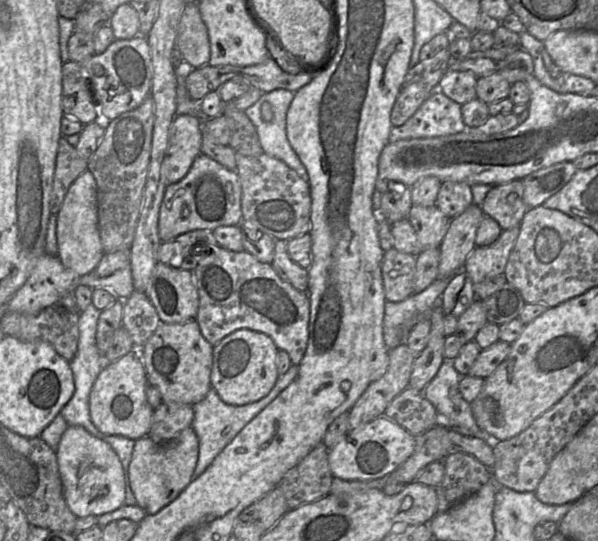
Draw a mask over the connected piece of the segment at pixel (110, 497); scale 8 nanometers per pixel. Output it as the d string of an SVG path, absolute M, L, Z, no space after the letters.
M68 426L56 450L63 496L70 511L77 517L101 516L124 505L125 481L121 462L105 441L81 426Z

